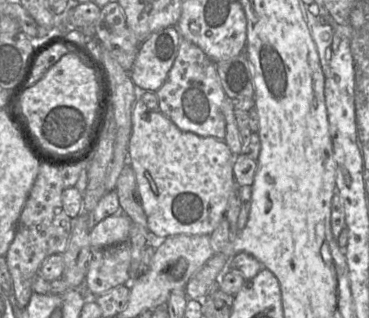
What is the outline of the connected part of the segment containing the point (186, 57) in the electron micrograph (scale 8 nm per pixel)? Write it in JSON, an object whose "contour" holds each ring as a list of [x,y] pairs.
{"contour":[[[180,36],[180,46],[164,84],[156,91],[159,111],[181,131],[224,139],[222,104],[227,98],[213,62],[198,46]]]}

